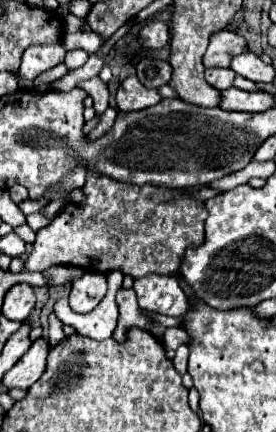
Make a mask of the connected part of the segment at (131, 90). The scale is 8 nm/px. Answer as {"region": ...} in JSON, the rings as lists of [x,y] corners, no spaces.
{"region":[[[127,77],[117,91],[117,107],[121,113],[139,111],[161,101],[159,89],[147,89],[137,77]]]}

